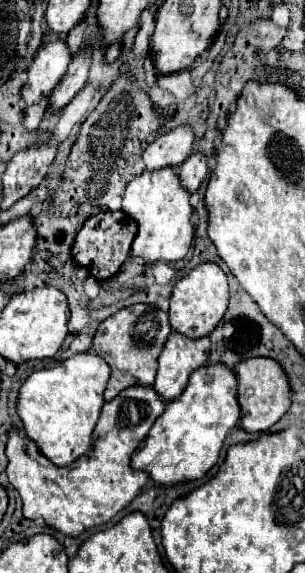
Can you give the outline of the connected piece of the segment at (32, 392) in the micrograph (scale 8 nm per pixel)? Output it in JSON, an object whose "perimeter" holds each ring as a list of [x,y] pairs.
{"perimeter":[[[92,351],[76,353],[52,369],[34,371],[18,395],[18,415],[26,435],[58,467],[70,465],[92,447],[92,433],[104,405],[110,367]]]}

